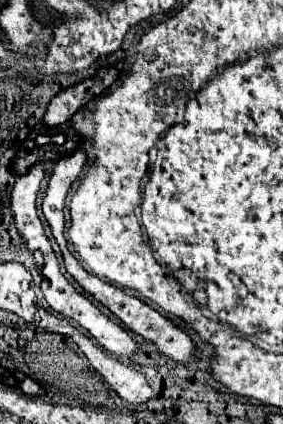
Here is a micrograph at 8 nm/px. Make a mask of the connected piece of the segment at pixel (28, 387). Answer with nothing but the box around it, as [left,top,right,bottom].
[20,377,44,397]

